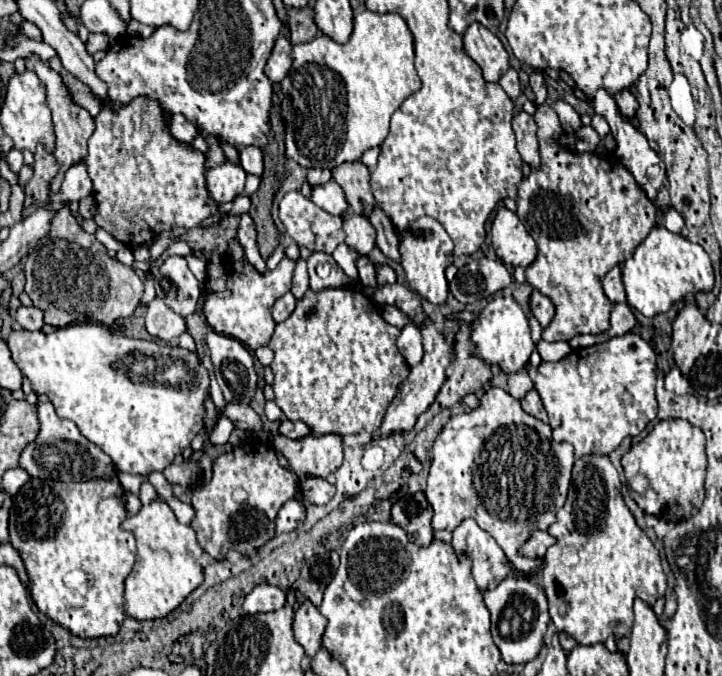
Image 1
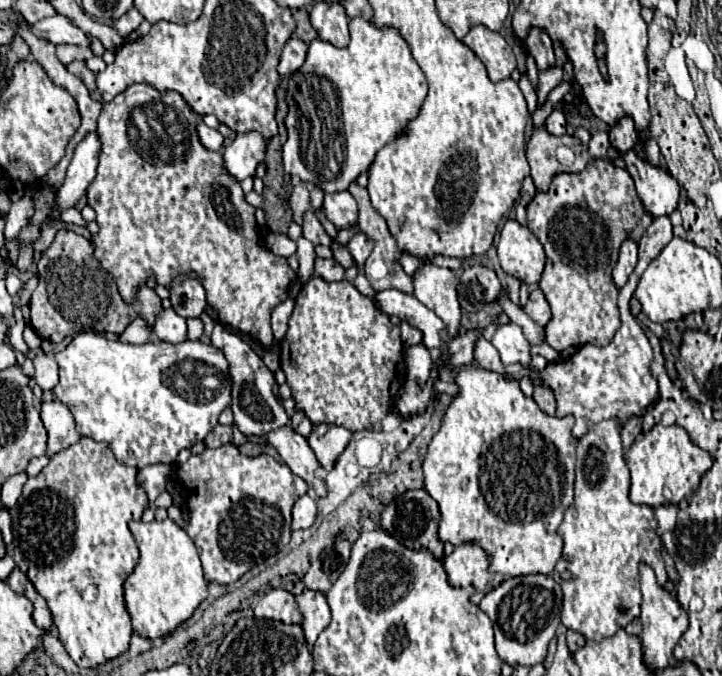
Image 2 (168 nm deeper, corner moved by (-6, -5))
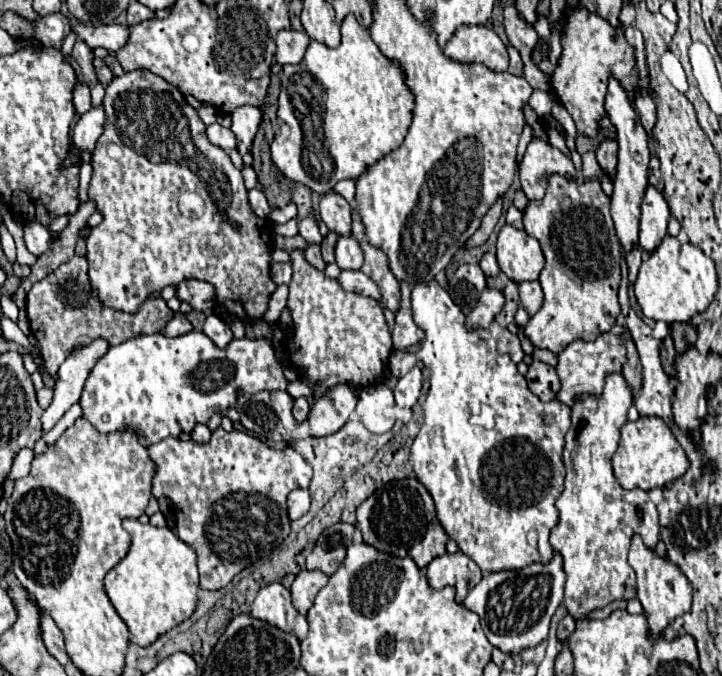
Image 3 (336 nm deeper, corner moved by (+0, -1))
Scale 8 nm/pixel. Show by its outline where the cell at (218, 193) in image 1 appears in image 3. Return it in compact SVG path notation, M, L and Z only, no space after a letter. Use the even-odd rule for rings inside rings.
M238 107L232 113L232 133L236 135L236 149L240 155L246 155L252 151L252 141L258 131L258 125L262 121L262 113L258 107Z

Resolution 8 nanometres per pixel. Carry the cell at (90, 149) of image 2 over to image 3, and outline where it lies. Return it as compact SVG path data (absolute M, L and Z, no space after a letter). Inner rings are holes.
M96 107L96 109L90 109L88 113L84 113L78 119L78 123L74 127L74 135L72 135L76 153L80 153L80 155L92 153L98 137L102 135L102 127L104 127L104 109L102 107Z

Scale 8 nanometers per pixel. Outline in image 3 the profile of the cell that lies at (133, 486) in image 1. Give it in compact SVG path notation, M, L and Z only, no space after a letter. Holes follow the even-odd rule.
M222 427L212 431L212 439L206 445L182 439L162 439L148 449L148 455L156 465L152 495L166 495L174 503L176 535L196 551L200 587L208 591L226 587L234 575L258 559L268 557L272 549L276 549L288 537L290 519L286 511L286 497L292 489L306 489L312 479L312 469L292 447L276 451L248 433L226 433Z

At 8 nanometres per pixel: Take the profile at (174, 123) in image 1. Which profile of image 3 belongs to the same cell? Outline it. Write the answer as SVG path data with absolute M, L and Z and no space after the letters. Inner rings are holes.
M218 123L206 127L206 137L208 137L210 143L222 147L224 151L232 151L236 147L236 137L232 135L232 131L222 127L222 125L218 125Z

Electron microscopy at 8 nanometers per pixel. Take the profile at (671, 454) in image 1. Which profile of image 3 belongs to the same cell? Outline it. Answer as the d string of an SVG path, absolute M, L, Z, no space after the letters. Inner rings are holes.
M640 417L634 423L628 421L622 425L620 433L622 437L620 437L618 451L612 455L612 467L620 487L624 489L638 487L638 489L650 491L650 489L674 483L678 477L682 477L688 471L690 461L684 449L680 447L674 433L660 417Z

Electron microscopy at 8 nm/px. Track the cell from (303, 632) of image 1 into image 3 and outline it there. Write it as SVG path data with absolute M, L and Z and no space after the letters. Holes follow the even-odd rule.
M300 571L296 581L292 583L292 605L306 615L308 609L314 603L316 593L328 583L326 575L320 575L320 571Z

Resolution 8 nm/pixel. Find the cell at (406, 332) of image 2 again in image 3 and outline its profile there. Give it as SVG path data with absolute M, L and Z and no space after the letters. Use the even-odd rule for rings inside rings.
M402 283L402 303L396 313L396 325L392 329L392 341L396 349L408 349L424 339L424 331L414 323L412 307L410 307L410 283Z

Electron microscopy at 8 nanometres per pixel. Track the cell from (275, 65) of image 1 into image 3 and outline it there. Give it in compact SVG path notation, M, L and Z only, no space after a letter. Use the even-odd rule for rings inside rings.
M284 29L276 37L276 55L274 55L274 59L280 65L300 63L300 59L304 57L308 45L310 45L310 37L304 31Z

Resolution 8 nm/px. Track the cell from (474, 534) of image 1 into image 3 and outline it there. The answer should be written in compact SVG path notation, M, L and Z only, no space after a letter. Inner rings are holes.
M462 551L446 553L442 557L436 557L426 567L426 575L428 575L430 587L434 587L434 589L442 589L446 585L454 585L458 603L462 603L464 597L482 579L480 567L470 557L466 557Z

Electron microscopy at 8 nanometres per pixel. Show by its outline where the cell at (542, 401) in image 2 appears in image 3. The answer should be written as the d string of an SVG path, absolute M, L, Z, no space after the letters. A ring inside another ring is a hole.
M532 361L526 381L528 381L528 389L540 401L552 401L556 397L556 391L560 389L560 379L556 379L554 367L550 367L542 361Z

